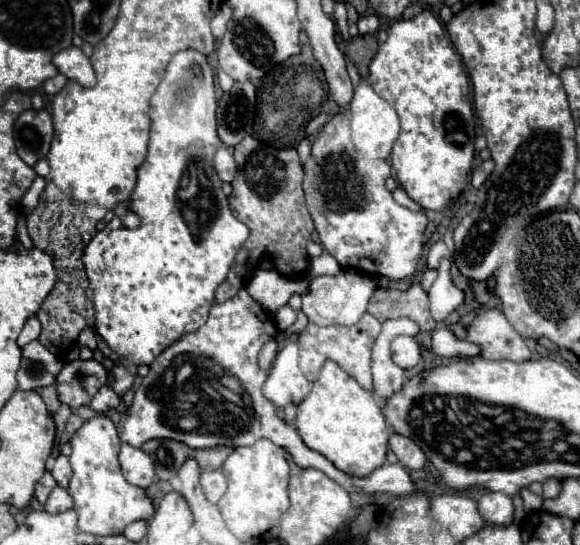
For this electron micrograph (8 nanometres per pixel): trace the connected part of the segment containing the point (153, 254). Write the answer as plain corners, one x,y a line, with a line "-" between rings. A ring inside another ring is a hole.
184,49
184,51
178,51
168,67
166,67
166,75
162,79
162,83
158,85
156,93
152,95
150,99
150,143
148,143
148,155
144,159
144,163
138,167
136,171
136,187
130,195
130,211
136,213
140,219
140,225
136,229
128,229
122,225
122,221
118,217
112,217
112,221
102,229
98,231
92,241
86,245
84,249
84,255
82,255
82,261
84,261
84,267
86,267
86,275
88,275
88,281
90,281
90,289
94,291
94,309
96,309
96,331
106,339
106,343
122,357
126,357
130,363
134,365
150,365
168,345
172,345
182,333
190,333
190,331
196,331
198,327
202,327
208,319
208,309
214,305
214,291
216,287
226,279
228,271
230,271
230,265
240,249
240,245
246,241
248,237
248,227
244,223
240,223
230,207
228,207
228,199
226,195
222,193
222,181
218,179
218,175
214,173
214,165
212,165
212,157
216,153
218,147
222,147
222,141
216,133
216,85
214,85
214,73
212,73
212,67
208,63
208,57
198,53
196,49
-
178,199
198,199
198,205
210,205
210,211
214,211
216,215
206,223
206,225
200,225
198,223
198,231
192,231
190,223
184,219
180,207
178,207

